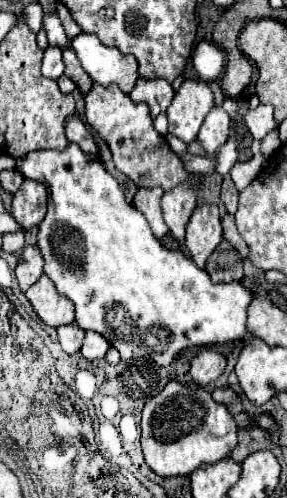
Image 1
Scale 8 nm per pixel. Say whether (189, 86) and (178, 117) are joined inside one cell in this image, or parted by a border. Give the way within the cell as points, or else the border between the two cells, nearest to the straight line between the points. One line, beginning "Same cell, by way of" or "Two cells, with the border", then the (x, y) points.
Same cell, by way of (184, 119)

